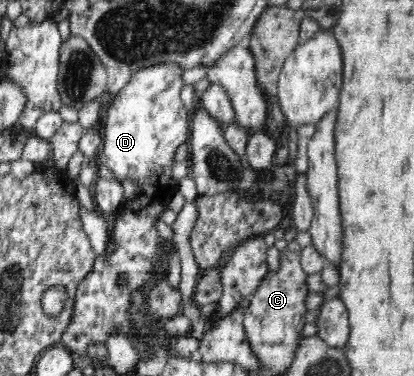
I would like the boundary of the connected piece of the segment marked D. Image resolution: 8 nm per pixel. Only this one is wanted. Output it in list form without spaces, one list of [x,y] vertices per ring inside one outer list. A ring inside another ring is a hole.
[[[170,63],[163,65],[149,66],[147,69],[139,70],[139,73],[133,74],[129,82],[115,95],[107,110],[107,119],[105,120],[105,130],[103,132],[104,142],[103,150],[99,154],[101,165],[105,165],[115,176],[115,180],[131,180],[137,184],[137,196],[123,206],[123,212],[117,212],[113,220],[113,244],[115,250],[113,254],[105,252],[103,256],[97,256],[92,264],[92,270],[89,271],[78,284],[76,294],[74,295],[73,318],[66,326],[61,335],[60,342],[72,354],[87,355],[87,350],[93,344],[105,344],[109,334],[113,330],[119,330],[131,340],[135,346],[137,354],[141,360],[153,358],[153,346],[149,346],[137,328],[137,320],[131,318],[131,294],[140,286],[151,284],[159,272],[163,272],[163,238],[159,235],[155,227],[155,220],[162,218],[163,212],[168,210],[169,202],[173,196],[178,193],[178,182],[173,179],[173,166],[175,163],[175,152],[181,144],[188,143],[191,134],[191,114],[181,101],[181,88],[183,80],[181,75],[183,68]],[[119,274],[125,274],[126,283],[121,285],[117,282]]]

